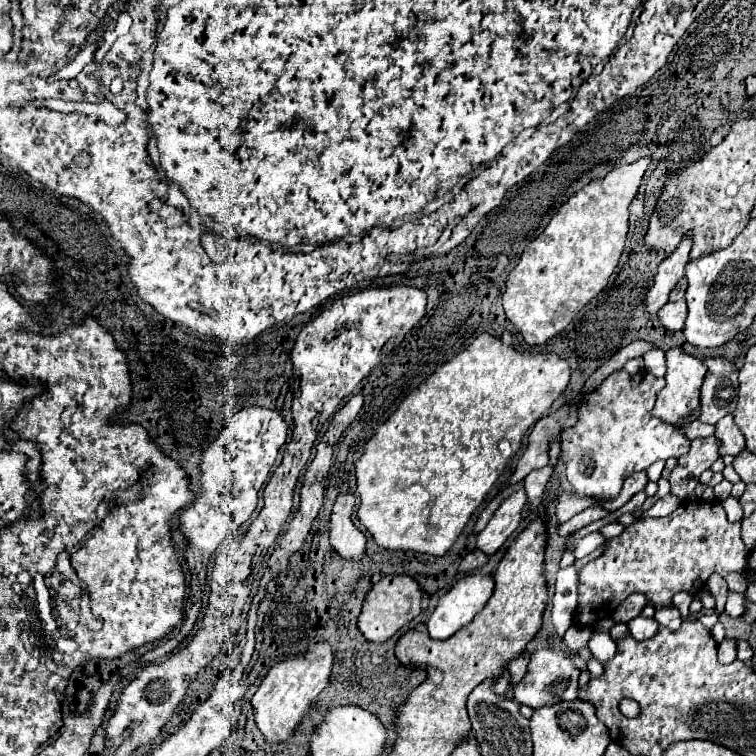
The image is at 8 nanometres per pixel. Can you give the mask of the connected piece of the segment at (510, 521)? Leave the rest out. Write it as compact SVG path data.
M519 490L497 508L485 530L477 536L477 548L481 552L493 556L505 544L505 540L515 532L515 528L521 522L521 510L525 506L525 500L525 490Z

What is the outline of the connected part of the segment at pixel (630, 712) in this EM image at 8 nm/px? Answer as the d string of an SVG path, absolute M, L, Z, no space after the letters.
M632 699L621 700L619 709L625 716L630 718L638 716L640 712L639 704Z

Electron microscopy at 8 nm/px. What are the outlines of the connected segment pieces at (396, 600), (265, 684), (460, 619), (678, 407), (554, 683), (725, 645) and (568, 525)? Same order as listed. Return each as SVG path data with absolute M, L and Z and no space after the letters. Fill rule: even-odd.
M407 574L383 576L377 584L373 584L369 594L365 596L365 602L363 602L357 626L359 626L359 630L363 632L363 636L369 642L385 642L401 626L405 626L407 622L411 622L415 616L421 614L421 610L423 610L423 606L421 606L423 596L425 596L423 588L411 576L407 576Z
M317 644L305 656L283 660L267 672L259 690L251 698L257 728L261 730L267 742L285 742L293 738L297 724L301 724L303 716L311 710L317 694L329 684L331 668L333 668L333 652L329 644Z
M474 570L473 572L465 573L459 582L439 598L437 608L433 610L429 622L427 622L427 630L429 636L435 640L447 640L451 638L457 630L461 630L465 624L469 624L487 604L487 600L491 598L494 589L494 579L481 572Z
M671 348L667 350L667 374L665 374L665 388L663 392L659 392L655 408L653 408L653 416L661 418L663 422L675 426L675 428L683 428L687 422L691 422L691 414L695 412L695 408L699 408L699 392L701 392L701 384L705 378L705 364L701 360L697 360L695 356L683 352L681 348Z
M541 648L531 656L527 676L515 686L515 700L519 704L541 708L545 704L557 704L557 702L569 702L577 698L577 680L579 670L571 664L571 658L559 650L559 648Z
M725 638L721 644L717 644L717 648L719 648L719 662L721 662L721 664L731 664L731 662L737 658L735 640Z
M600 504L592 505L562 524L562 527L559 527L559 534L563 534L563 536L573 534L582 527L607 516L609 512L599 506Z

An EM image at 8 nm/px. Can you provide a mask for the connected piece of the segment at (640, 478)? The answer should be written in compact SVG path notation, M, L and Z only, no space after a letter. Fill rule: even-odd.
M643 470L643 472L637 472L637 474L633 474L633 476L629 476L629 478L623 482L623 490L619 492L619 496L617 496L611 504L603 504L603 508L607 508L609 512L615 512L615 510L621 508L623 504L627 504L633 494L645 490L647 482L649 482L649 478L647 478L647 472L645 472L645 470Z

